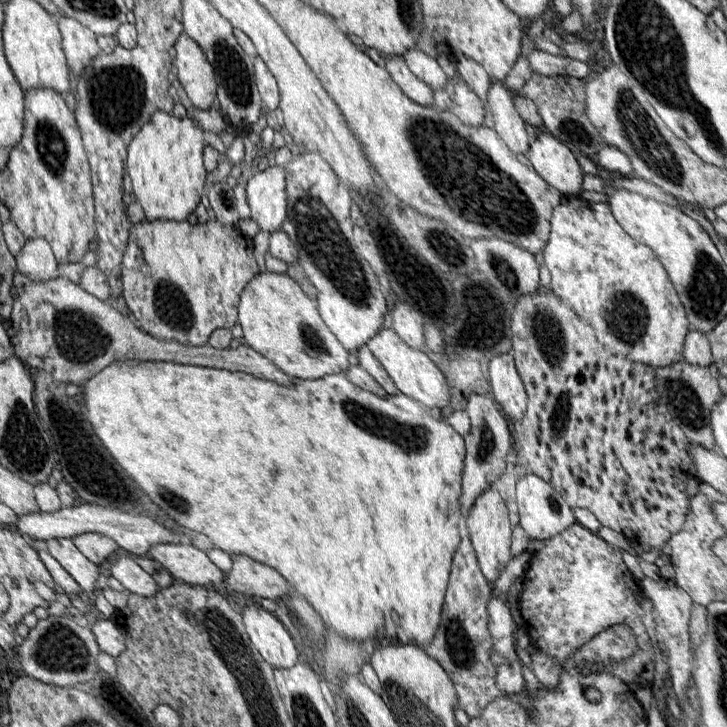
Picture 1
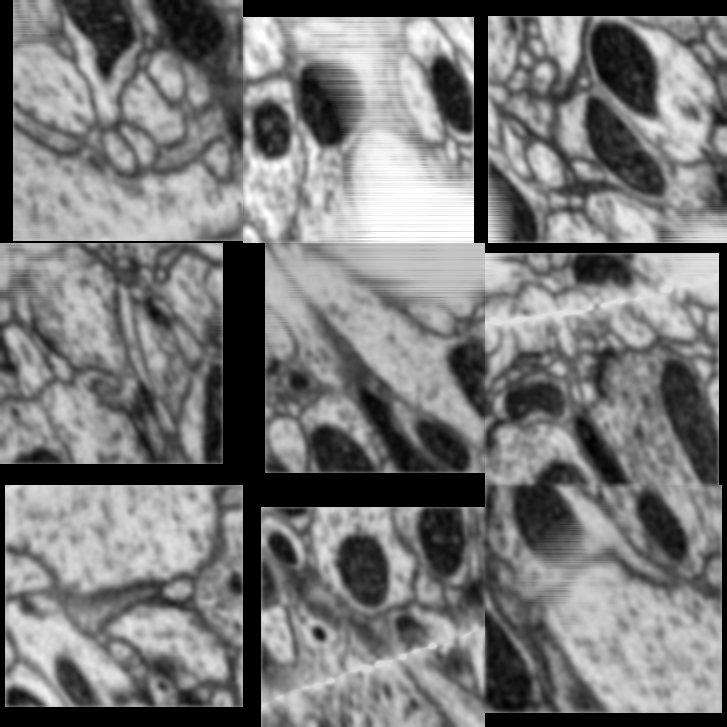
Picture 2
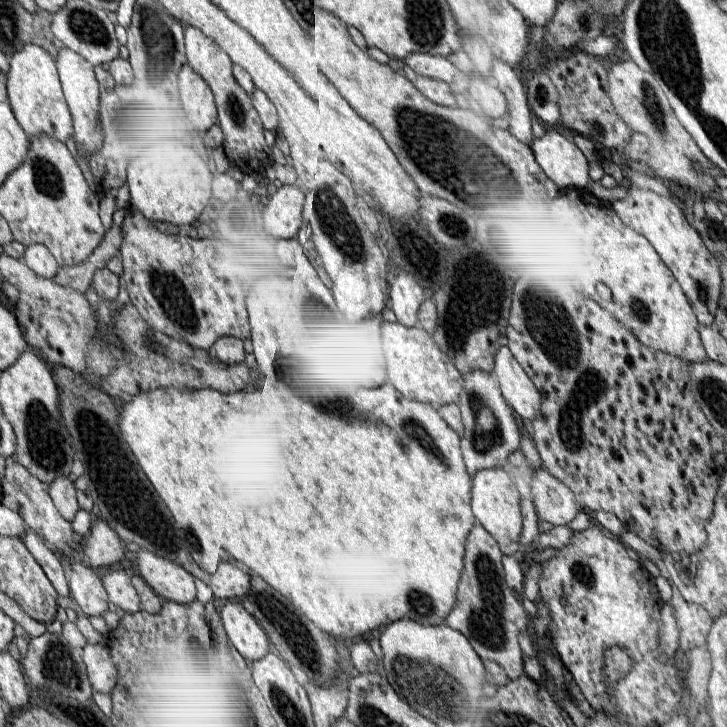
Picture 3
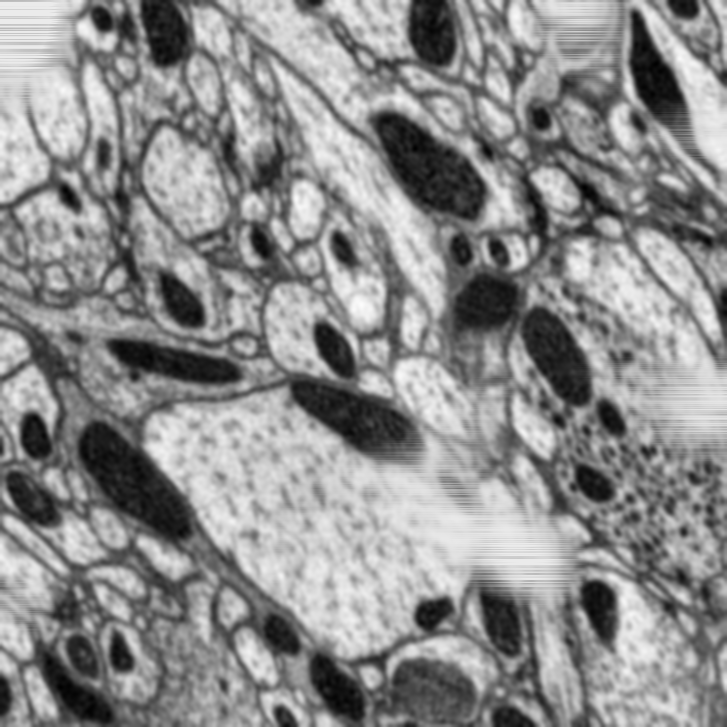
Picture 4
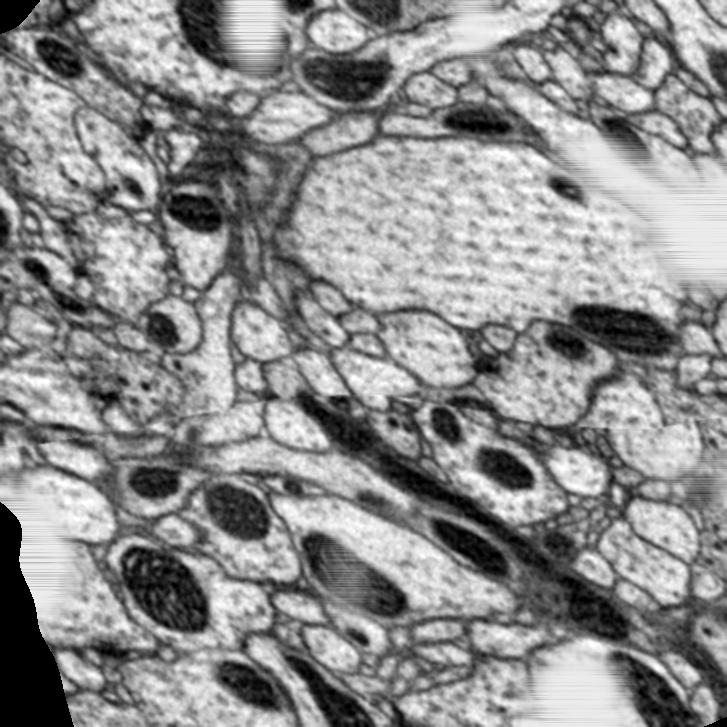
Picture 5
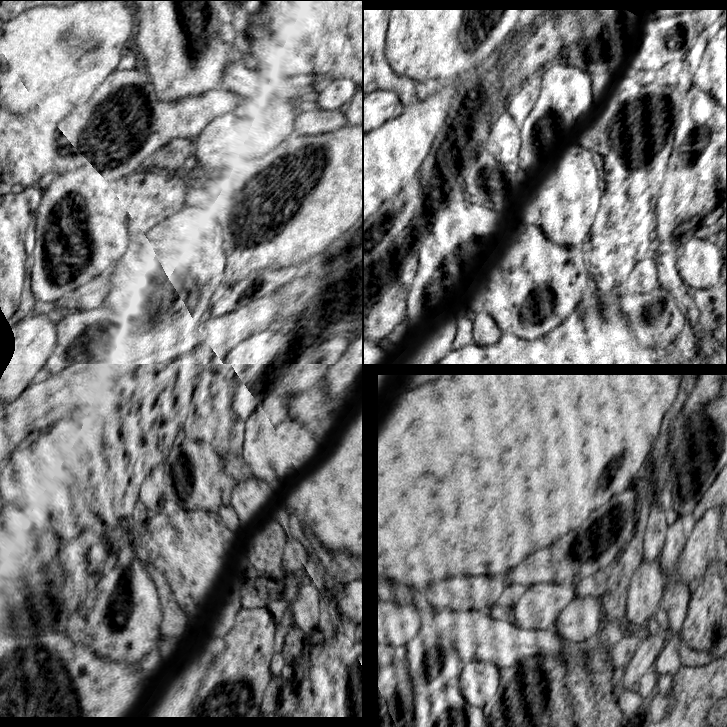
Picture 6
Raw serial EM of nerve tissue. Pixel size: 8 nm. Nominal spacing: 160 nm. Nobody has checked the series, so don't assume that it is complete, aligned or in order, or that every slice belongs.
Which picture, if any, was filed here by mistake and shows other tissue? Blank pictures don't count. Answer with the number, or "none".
none

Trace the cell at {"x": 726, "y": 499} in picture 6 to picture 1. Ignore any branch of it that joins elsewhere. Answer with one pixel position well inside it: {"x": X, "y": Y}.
{"x": 7, "y": 488}

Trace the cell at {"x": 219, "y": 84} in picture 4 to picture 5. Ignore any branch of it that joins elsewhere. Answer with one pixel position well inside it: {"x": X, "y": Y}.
{"x": 666, "y": 526}

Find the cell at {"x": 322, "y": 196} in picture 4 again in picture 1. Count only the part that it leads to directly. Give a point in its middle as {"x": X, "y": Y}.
{"x": 267, "y": 195}

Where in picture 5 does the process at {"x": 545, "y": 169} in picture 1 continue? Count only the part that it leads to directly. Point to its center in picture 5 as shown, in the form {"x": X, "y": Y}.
{"x": 328, "y": 648}

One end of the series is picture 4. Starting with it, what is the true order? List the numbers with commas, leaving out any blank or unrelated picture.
4, 3, 1, 2, 6, 5

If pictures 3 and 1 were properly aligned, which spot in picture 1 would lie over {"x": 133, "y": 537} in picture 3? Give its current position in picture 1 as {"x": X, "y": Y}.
{"x": 133, "y": 522}

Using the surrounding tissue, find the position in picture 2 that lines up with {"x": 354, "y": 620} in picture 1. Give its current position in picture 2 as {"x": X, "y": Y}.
{"x": 109, "y": 602}

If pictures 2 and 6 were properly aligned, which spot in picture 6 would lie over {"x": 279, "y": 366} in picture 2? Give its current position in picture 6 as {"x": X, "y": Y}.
{"x": 507, "y": 174}

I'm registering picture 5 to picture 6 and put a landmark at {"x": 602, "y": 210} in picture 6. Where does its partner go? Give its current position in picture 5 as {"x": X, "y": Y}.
{"x": 656, "y": 419}

